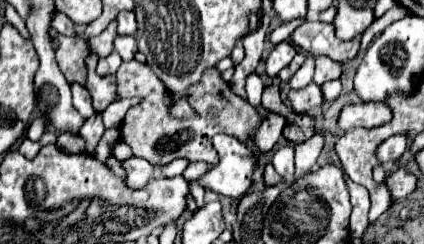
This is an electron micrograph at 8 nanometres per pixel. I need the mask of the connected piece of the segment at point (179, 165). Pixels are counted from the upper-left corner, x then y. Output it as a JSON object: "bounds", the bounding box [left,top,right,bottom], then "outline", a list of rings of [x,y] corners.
{"bounds":[159,160,189,178],"outline":[[[173,160],[173,162],[167,164],[167,166],[159,166],[159,172],[161,172],[161,176],[165,176],[165,178],[181,176],[183,170],[187,168],[187,164],[189,164],[189,160]]]}

